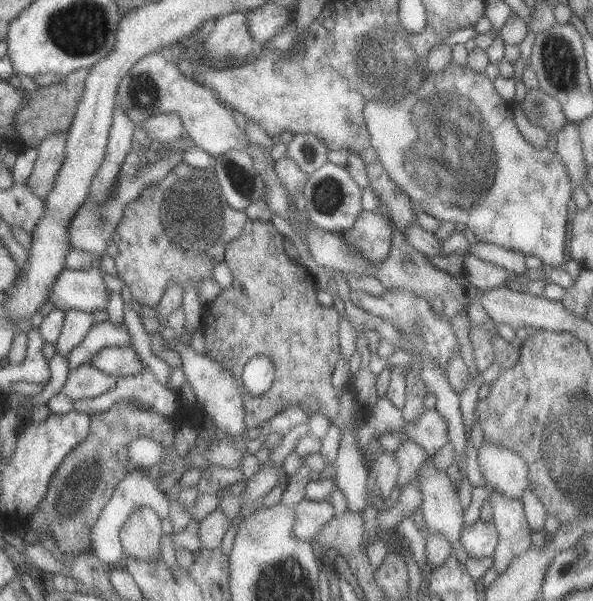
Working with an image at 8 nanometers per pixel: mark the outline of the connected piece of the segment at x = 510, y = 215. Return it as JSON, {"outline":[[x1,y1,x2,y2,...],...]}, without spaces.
{"outline":[[449,63,444,69,434,74,428,75,424,79,424,85,416,89,416,93,406,93,404,97,398,97,396,101,368,101,359,111,363,117,363,124,369,135,369,142,375,151,376,157,387,177,404,193,415,209,421,211,438,222,460,223,466,226,470,233,478,242,490,243,494,246,506,249,515,253,520,253,523,257,530,256,540,259,541,263,550,268,560,268,562,262,566,261,565,241,567,240,567,225,569,213,568,201,571,199,570,179,564,171,562,161,556,157,555,152,550,152,547,146,537,148,524,140,514,124,513,104,507,100,502,100,493,88,493,83,486,78,484,73,474,72,467,66,460,67]]}

